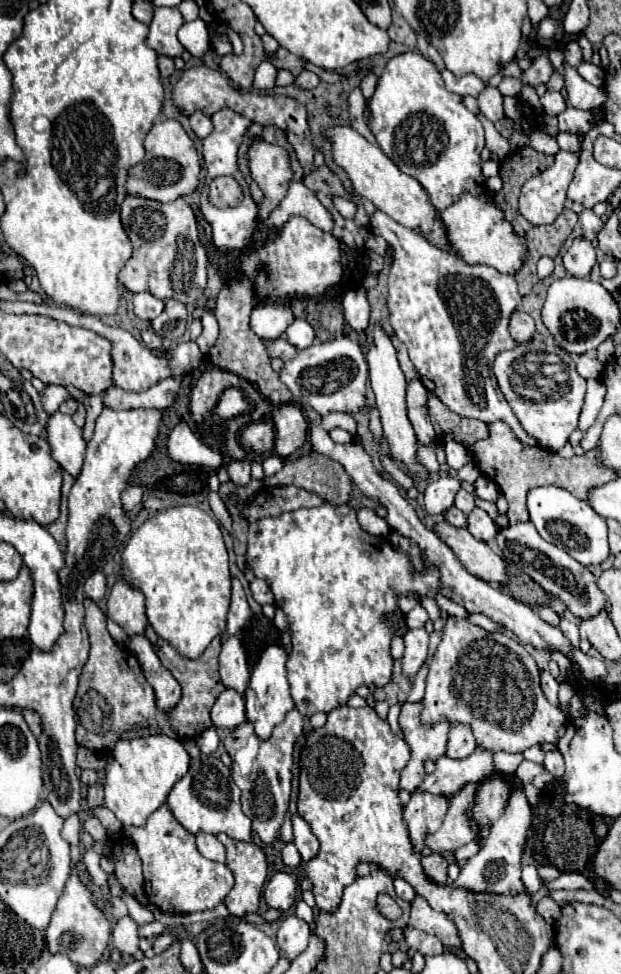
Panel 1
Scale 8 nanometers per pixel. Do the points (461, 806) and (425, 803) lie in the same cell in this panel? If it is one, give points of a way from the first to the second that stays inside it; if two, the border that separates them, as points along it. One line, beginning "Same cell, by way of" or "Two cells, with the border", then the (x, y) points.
Two cells, with the border (426, 850), (424, 845), (426, 837), (435, 833), (443, 825), (443, 820), (447, 815), (448, 807), (451, 805), (454, 796)

